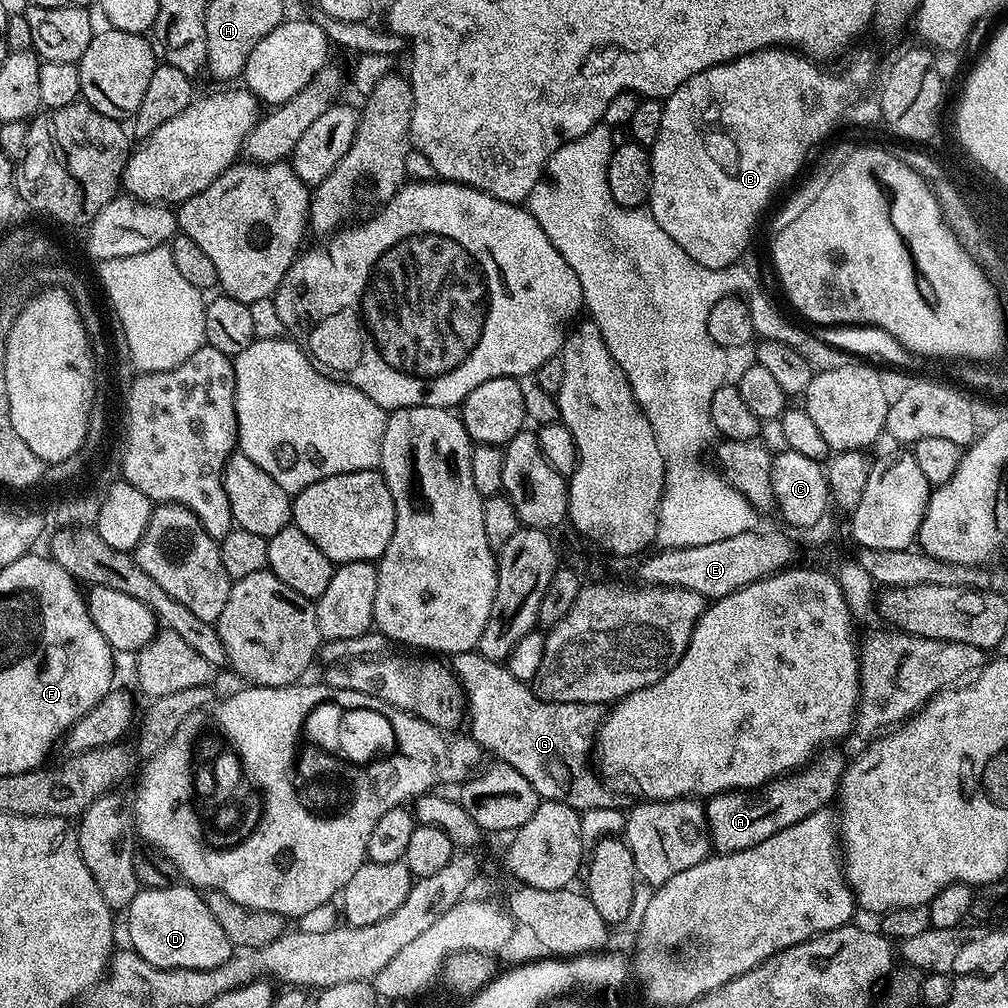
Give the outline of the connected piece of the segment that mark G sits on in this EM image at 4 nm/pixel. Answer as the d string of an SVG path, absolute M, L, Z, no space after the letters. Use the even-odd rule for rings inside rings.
M479 650L457 652L451 657L450 668L455 673L460 687L464 689L466 701L467 731L485 753L493 752L495 759L509 764L540 796L541 801L553 800L576 809L581 814L592 812L595 808L612 808L616 796L607 792L596 781L588 756L593 755L596 729L600 727L606 712L599 704L552 704L537 696L525 681L514 678L503 664L486 658Z

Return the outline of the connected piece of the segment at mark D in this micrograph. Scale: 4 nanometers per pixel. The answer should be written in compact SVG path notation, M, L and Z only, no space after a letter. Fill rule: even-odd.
M177 882L169 888L141 887L140 893L126 909L128 916L128 940L131 951L137 952L150 966L159 968L181 968L182 970L214 970L234 955L234 945L226 938L222 926L206 906L204 896L195 887Z

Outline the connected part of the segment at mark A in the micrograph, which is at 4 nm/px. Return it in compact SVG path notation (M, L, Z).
M836 750L821 751L803 768L765 784L755 794L737 790L711 797L704 810L711 847L717 853L746 850L758 846L758 842L766 842L766 838L778 834L778 830L786 830L786 826L810 818L815 811L827 809L837 799L846 767L843 754L832 751Z

